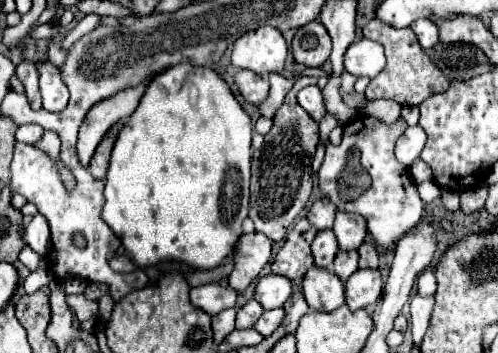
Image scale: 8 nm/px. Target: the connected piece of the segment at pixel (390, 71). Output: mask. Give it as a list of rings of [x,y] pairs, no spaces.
[[[374,19],[364,27],[364,37],[380,41],[386,49],[386,59],[388,59],[388,63],[380,71],[380,75],[374,77],[370,81],[370,85],[366,87],[366,99],[392,99],[402,105],[418,105],[426,97],[448,89],[450,81],[440,73],[440,69],[432,63],[432,59],[422,51],[420,43],[410,27],[396,29],[396,27],[386,25],[380,19]]]

